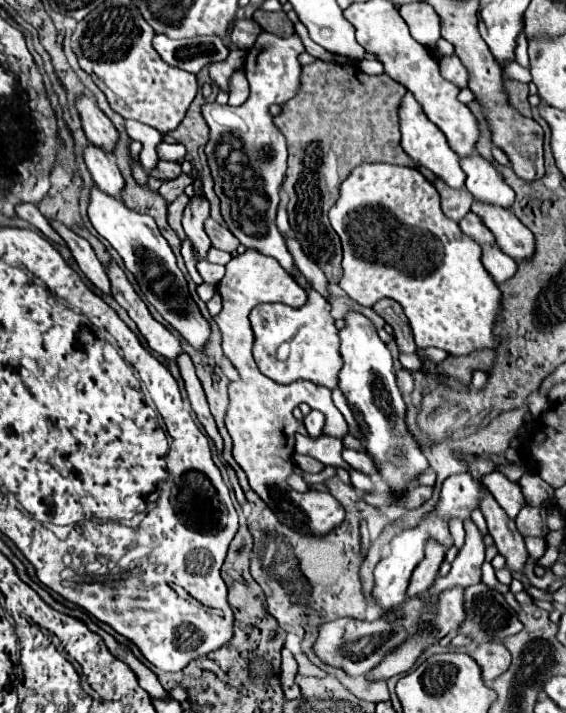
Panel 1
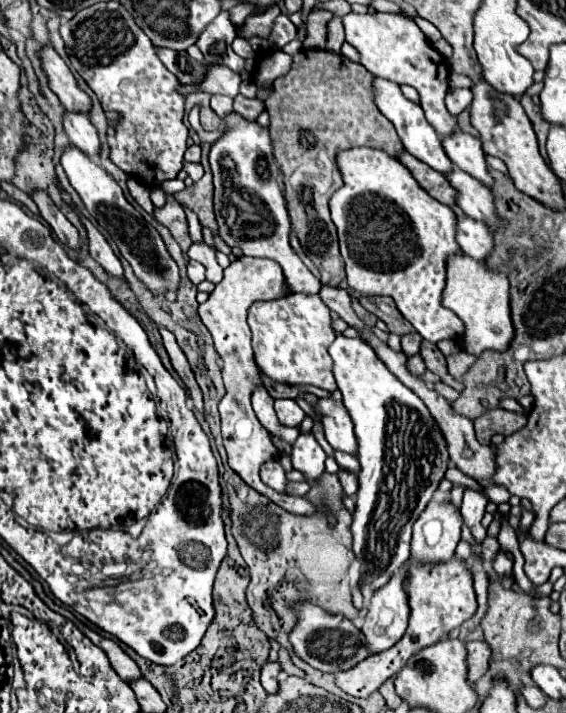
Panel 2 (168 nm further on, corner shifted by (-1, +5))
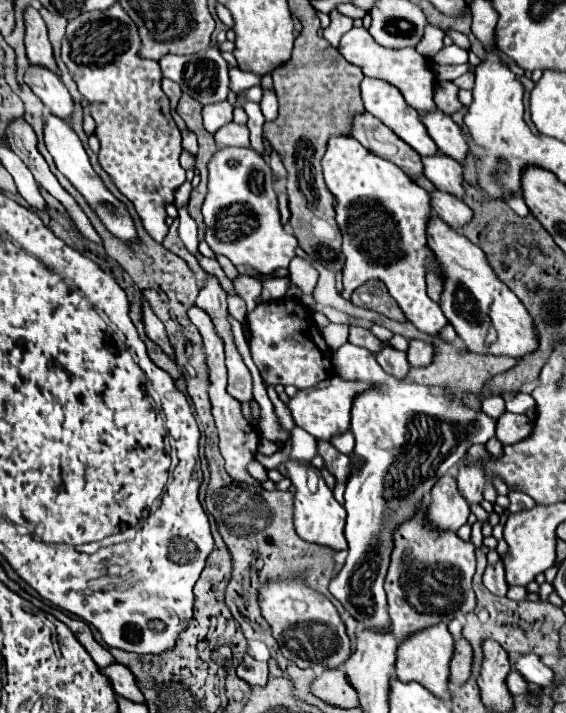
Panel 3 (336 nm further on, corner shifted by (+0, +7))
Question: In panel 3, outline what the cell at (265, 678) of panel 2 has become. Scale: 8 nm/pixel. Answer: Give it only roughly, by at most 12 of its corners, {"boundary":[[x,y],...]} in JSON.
{"boundary":[[249,654],[237,666],[237,676],[249,686],[263,686],[269,678],[267,662]]}

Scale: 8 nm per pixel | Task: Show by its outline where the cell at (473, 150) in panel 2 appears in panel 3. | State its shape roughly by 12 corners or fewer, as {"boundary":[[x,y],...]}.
{"boundary":[[441,110],[427,112],[423,126],[437,148],[461,162],[467,142]]}

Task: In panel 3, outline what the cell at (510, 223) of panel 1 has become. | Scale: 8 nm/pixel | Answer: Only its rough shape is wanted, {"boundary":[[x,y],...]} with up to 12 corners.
{"boundary":[[443,152],[421,156],[437,190],[463,198],[461,164]]}

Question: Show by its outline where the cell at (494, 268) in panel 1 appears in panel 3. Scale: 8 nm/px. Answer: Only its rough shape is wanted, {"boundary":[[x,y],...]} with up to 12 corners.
{"boundary":[[441,190],[429,192],[433,212],[461,230],[473,212]]}

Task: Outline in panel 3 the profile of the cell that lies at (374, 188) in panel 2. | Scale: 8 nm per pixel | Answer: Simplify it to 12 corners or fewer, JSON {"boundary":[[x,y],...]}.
{"boundary":[[351,136],[323,176],[343,232],[345,300],[383,280],[421,332],[429,194]]}

